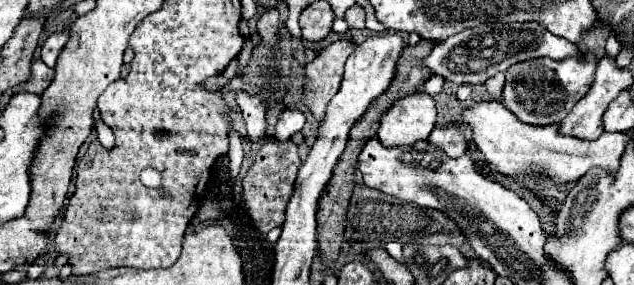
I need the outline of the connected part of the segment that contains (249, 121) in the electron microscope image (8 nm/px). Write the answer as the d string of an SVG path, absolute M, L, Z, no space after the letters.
M237 92L235 100L237 100L237 104L239 104L241 112L243 112L247 132L249 132L249 140L257 142L257 140L267 138L267 132L265 132L267 106L265 106L263 98L261 96L251 96L247 92Z

